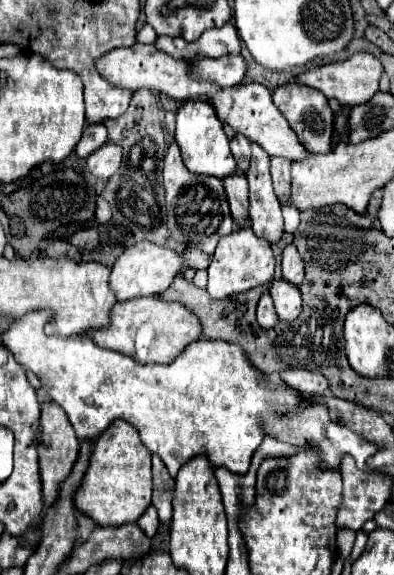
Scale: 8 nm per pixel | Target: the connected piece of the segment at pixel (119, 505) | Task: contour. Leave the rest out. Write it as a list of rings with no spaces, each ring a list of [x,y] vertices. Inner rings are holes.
[[[125,420],[113,422],[95,440],[83,478],[73,502],[75,508],[89,516],[97,526],[137,522],[151,504],[151,452],[143,446],[137,430]]]

